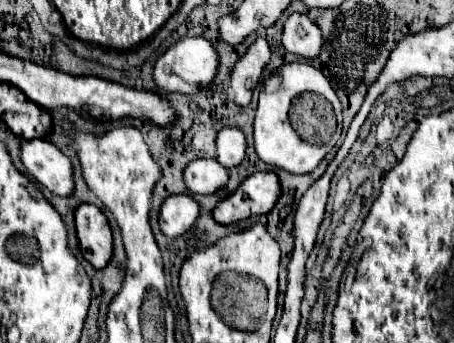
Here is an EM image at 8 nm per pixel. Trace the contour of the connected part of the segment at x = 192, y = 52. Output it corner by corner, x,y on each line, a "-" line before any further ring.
183,37
171,49
167,49
165,55
157,59
153,75
157,81
157,89
163,89
167,93
171,91
197,93
215,79
217,67
219,67
219,53
211,45
211,41
207,41
205,37

